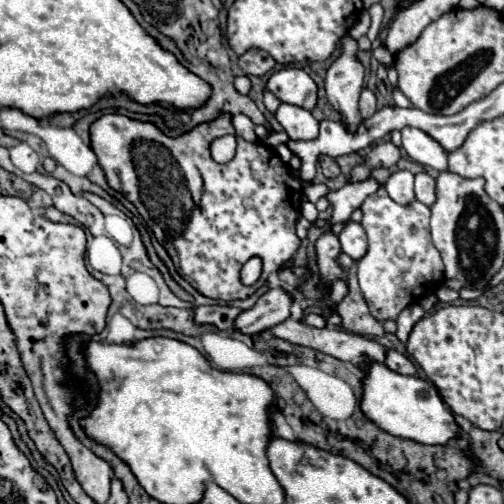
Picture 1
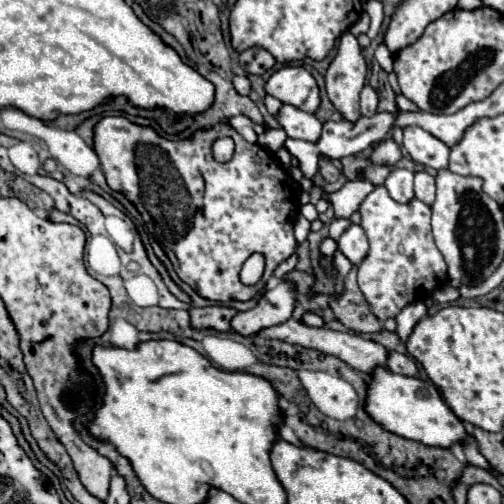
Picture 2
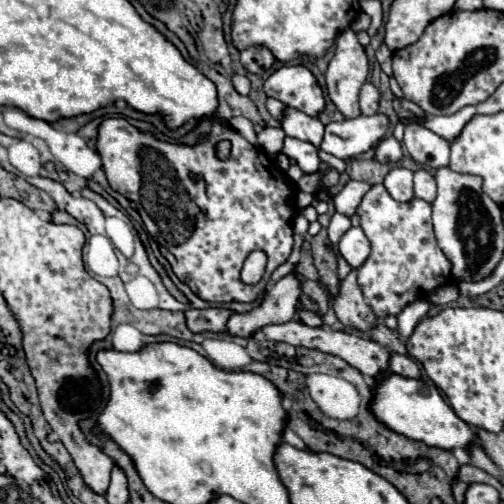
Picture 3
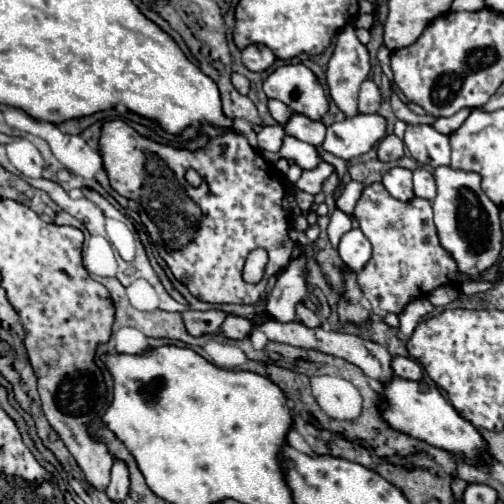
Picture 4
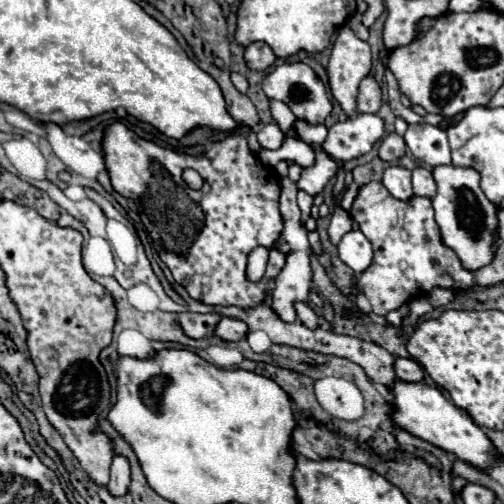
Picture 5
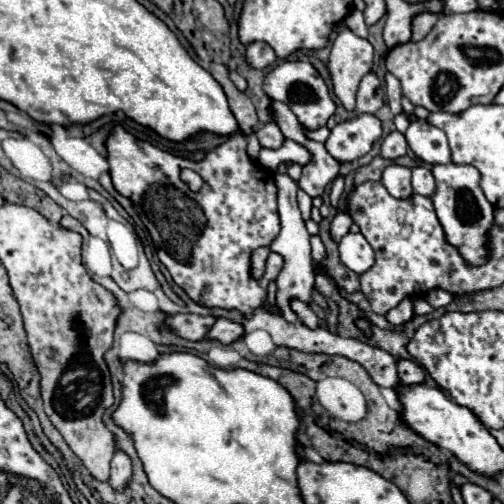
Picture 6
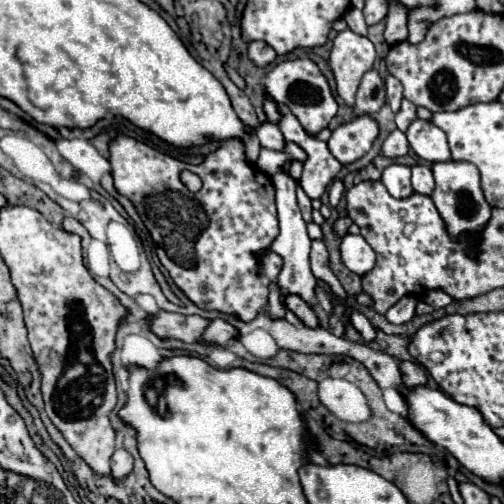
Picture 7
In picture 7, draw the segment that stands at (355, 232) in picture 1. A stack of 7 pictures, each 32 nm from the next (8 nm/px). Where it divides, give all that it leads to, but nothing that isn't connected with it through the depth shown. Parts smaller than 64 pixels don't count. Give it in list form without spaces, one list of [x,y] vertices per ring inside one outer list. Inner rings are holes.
[[[346,234],[342,238],[342,244],[340,244],[340,252],[342,252],[342,262],[348,270],[352,270],[354,274],[358,276],[364,276],[368,274],[374,264],[376,264],[376,254],[374,250],[370,248],[370,244],[358,234],[358,236],[352,236],[352,234]]]

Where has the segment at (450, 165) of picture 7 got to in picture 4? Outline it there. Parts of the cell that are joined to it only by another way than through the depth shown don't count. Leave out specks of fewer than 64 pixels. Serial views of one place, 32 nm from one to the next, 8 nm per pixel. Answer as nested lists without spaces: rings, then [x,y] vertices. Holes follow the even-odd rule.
[[[438,166],[434,170],[434,178],[438,186],[438,196],[432,200],[432,208],[440,244],[454,256],[454,260],[458,262],[458,270],[466,272],[472,280],[476,280],[482,270],[490,268],[498,260],[502,248],[498,218],[500,208],[482,192],[480,176],[476,172]]]

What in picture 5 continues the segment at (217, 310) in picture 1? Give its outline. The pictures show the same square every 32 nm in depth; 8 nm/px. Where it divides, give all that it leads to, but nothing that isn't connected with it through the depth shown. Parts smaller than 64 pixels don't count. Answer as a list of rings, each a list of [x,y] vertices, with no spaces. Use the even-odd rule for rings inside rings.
[[[184,312],[184,314],[178,314],[176,322],[178,322],[178,326],[182,328],[182,332],[188,338],[198,340],[198,338],[210,336],[220,318],[222,318],[220,314],[194,314],[194,312]]]

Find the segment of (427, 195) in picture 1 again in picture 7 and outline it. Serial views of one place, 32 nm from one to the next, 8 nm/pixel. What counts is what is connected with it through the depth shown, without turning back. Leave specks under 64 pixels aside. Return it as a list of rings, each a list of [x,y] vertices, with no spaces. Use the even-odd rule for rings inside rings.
[[[424,164],[412,166],[412,188],[420,194],[432,194],[434,190],[434,176],[432,170]]]

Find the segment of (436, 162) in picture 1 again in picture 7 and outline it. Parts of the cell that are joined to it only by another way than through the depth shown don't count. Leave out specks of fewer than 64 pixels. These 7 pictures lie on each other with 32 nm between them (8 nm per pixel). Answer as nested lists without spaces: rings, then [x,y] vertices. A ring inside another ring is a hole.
[[[414,120],[406,130],[410,148],[428,162],[446,162],[450,158],[450,148],[446,134],[430,120]]]

